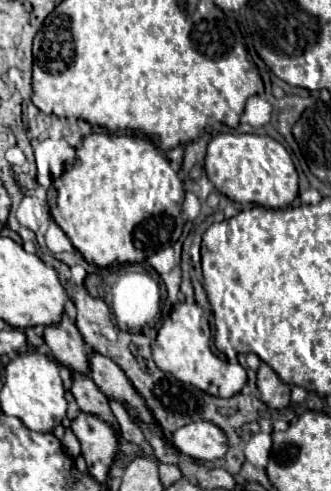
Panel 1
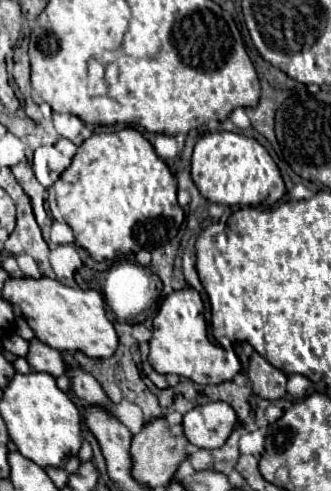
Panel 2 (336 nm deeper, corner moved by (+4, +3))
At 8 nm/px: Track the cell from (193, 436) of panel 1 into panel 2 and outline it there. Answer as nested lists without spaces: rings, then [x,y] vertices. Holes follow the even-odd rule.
[[[225,401],[197,405],[183,415],[187,439],[203,449],[221,447],[237,423],[237,413]]]

